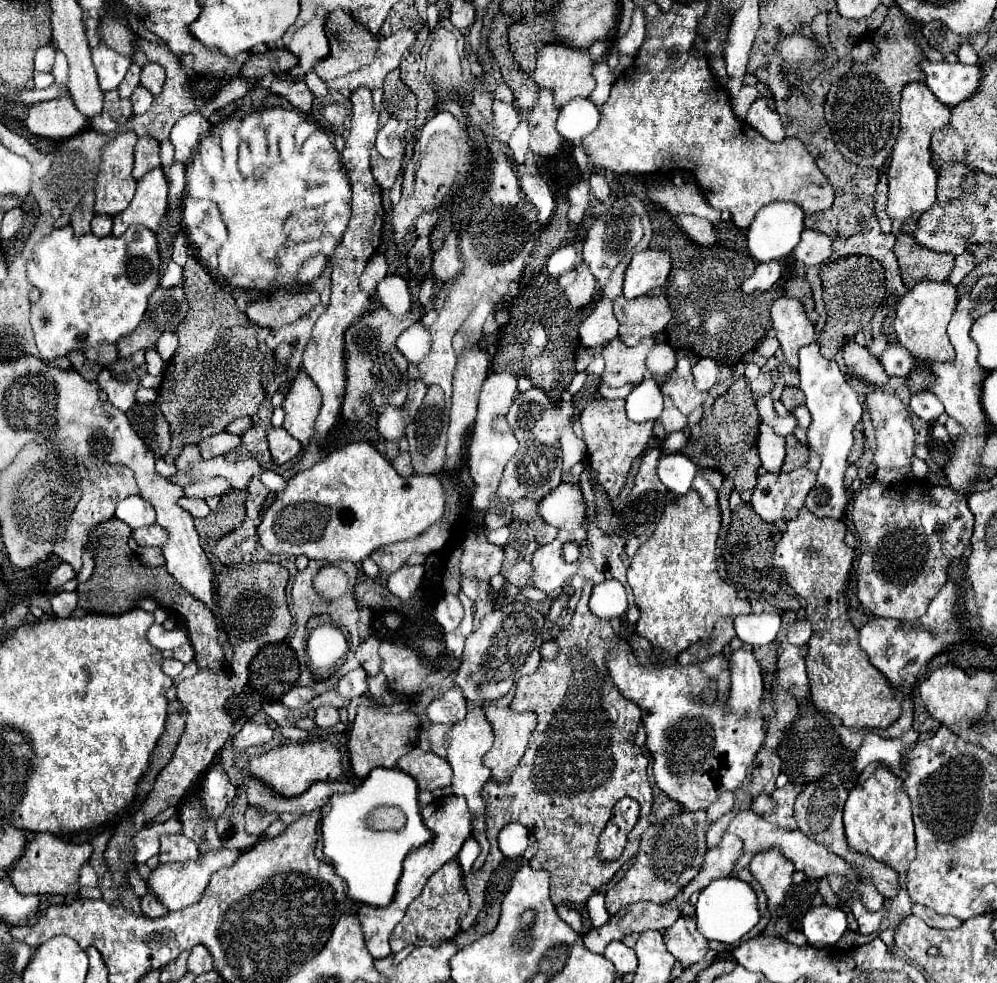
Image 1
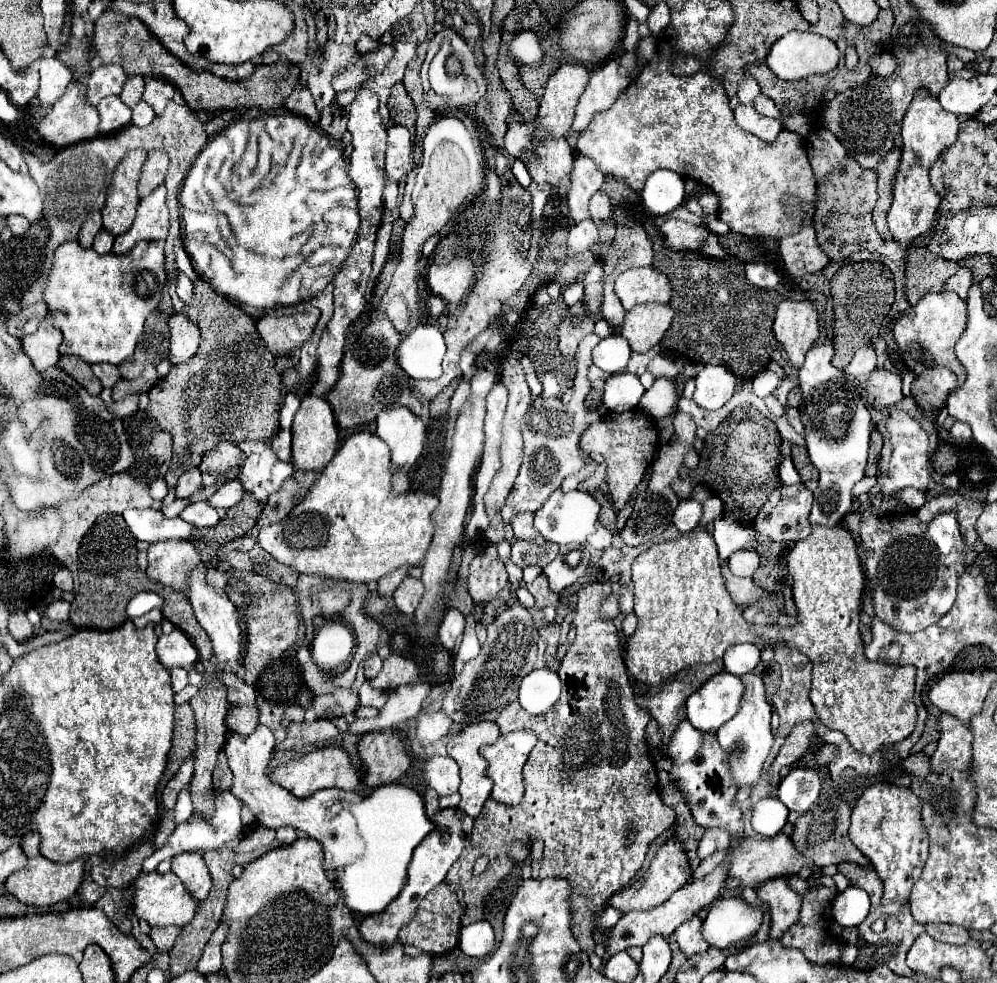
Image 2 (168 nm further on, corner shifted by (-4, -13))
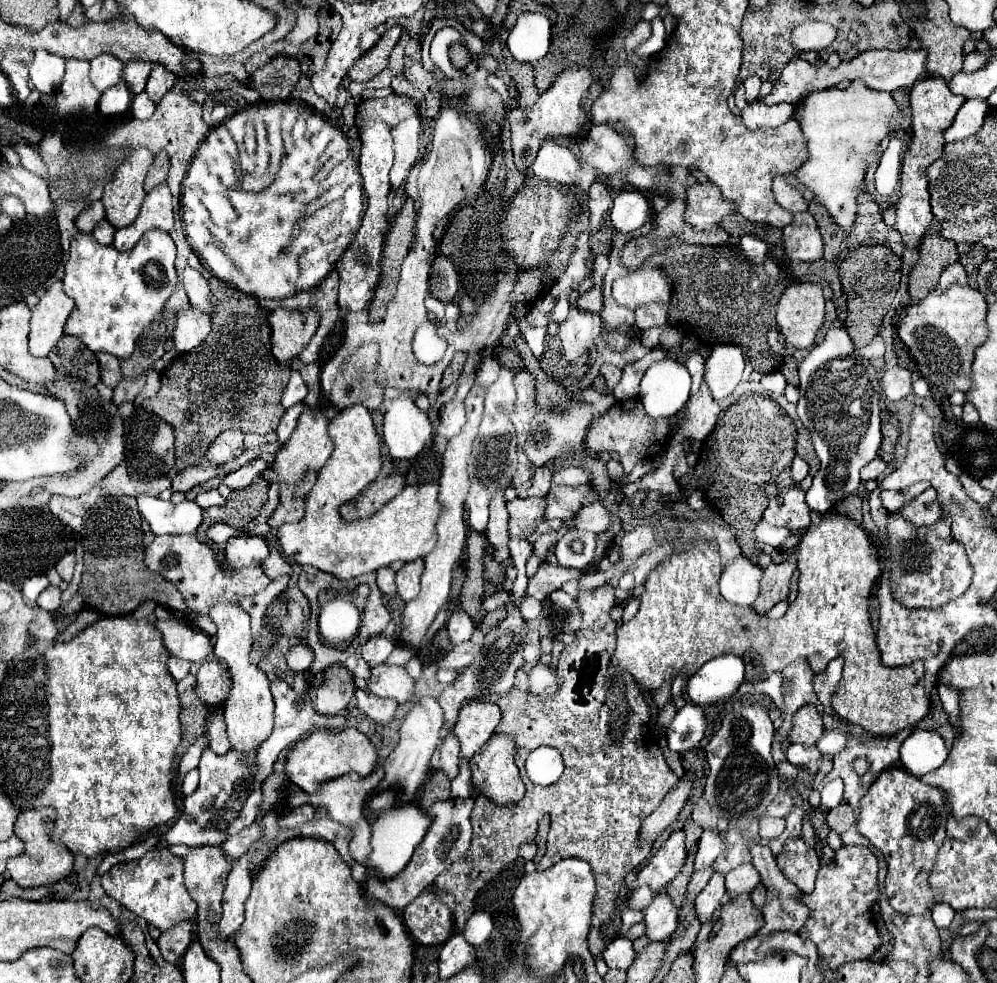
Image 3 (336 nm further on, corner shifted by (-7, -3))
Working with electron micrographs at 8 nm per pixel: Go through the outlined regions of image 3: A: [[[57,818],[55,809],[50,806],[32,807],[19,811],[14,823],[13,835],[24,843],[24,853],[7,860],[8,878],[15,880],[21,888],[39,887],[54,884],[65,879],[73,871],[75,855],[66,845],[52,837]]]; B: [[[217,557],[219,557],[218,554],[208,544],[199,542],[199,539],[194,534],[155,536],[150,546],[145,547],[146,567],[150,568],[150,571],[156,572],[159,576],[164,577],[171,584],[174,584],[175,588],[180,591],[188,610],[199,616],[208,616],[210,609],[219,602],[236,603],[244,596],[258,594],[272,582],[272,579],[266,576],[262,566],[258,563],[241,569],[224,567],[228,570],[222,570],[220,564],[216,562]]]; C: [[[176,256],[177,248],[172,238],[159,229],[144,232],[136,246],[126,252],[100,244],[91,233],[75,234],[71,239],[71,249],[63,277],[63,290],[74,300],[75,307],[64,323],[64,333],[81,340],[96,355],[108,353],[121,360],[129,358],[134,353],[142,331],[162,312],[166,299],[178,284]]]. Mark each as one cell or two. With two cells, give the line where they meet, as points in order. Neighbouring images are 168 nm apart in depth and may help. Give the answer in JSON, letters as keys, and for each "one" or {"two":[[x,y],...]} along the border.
{"A":"one","B":"one","C":"one"}

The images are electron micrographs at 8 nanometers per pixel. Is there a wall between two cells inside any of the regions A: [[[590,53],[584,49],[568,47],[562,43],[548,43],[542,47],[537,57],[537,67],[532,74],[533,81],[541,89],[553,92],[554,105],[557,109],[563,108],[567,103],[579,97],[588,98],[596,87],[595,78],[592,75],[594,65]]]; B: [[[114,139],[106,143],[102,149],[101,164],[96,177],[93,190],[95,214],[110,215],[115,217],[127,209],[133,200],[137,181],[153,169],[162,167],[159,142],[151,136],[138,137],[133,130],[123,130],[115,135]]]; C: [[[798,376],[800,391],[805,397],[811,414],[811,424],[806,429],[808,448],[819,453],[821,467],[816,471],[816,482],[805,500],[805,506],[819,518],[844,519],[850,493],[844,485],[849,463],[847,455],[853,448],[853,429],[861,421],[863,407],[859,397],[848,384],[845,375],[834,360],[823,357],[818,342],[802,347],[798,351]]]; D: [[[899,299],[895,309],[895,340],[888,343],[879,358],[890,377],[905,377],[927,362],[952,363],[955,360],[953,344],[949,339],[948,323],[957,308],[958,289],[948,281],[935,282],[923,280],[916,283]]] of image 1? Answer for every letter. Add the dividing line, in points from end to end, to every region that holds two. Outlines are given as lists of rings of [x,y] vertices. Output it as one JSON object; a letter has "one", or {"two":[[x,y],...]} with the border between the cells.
{"A":"one","B":{"two":[[138,137],[134,144],[133,166],[131,170],[131,174],[135,178]]},"C":"one","D":{"two":[[894,340],[905,346],[922,363]]}}

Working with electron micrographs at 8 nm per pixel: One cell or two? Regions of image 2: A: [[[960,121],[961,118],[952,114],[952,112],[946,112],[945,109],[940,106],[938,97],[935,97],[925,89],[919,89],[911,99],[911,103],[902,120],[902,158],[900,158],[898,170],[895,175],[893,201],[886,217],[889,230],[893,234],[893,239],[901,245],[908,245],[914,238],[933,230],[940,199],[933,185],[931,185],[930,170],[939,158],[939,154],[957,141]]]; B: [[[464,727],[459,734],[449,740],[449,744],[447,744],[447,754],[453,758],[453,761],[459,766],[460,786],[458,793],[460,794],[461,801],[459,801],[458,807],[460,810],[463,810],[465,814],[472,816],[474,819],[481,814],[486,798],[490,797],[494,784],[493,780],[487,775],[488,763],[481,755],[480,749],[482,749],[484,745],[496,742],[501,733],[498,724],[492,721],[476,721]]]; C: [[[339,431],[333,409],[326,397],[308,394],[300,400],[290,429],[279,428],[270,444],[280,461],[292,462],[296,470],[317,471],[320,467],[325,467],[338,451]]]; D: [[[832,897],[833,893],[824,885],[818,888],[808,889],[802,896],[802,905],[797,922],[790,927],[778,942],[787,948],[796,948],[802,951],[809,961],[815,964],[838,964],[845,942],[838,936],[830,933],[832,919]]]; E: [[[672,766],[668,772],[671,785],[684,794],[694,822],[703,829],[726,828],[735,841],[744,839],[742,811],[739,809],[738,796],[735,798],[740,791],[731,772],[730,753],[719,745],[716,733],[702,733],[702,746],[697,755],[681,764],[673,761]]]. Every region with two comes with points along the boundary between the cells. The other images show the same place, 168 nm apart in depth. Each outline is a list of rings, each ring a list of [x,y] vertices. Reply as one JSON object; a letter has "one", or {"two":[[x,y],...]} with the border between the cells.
{"A":"one","B":"one","C":{"two":[[290,429],[291,445],[292,461]]},"D":"one","E":"one"}

